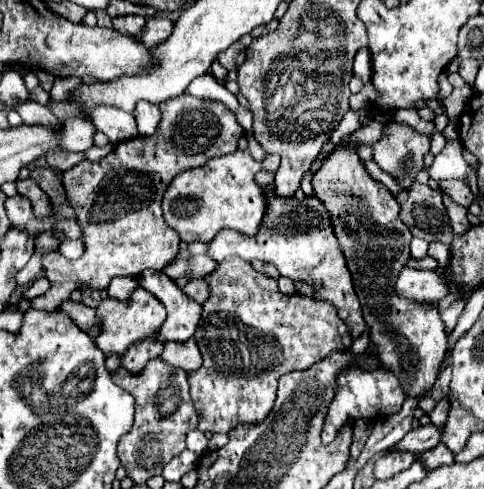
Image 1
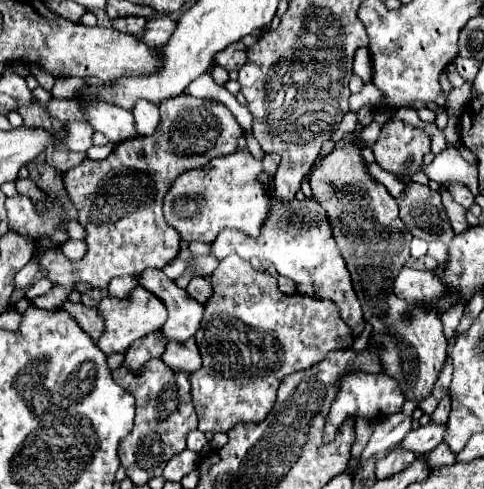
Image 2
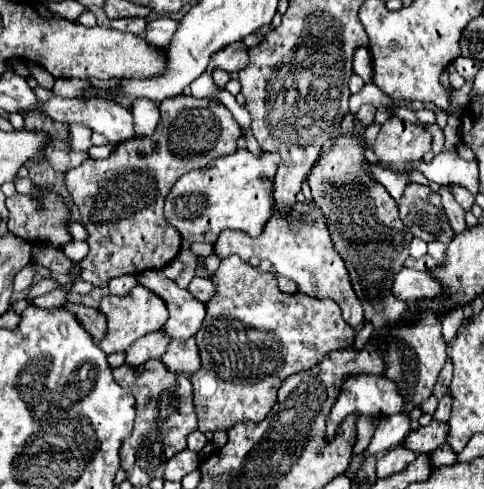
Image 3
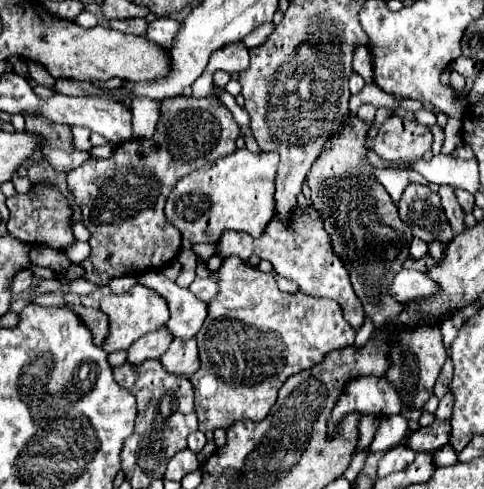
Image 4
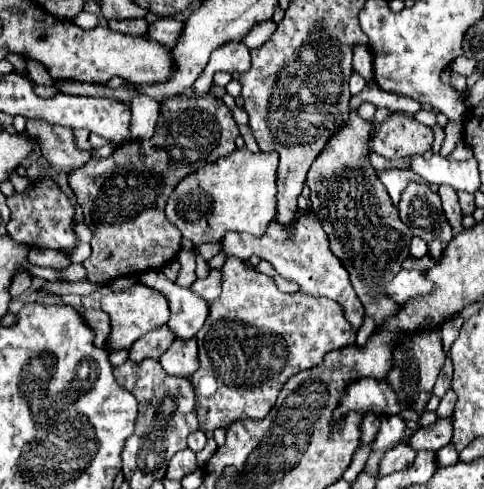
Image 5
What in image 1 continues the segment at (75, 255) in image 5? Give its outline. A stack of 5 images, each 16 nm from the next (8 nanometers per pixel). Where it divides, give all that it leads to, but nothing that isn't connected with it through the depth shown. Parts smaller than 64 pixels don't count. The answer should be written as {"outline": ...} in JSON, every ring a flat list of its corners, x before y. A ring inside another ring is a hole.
{"outline":[[64,240,64,242,60,244,60,254,62,254,64,258,68,258,68,260,80,258,82,252,84,252,84,244,82,244,80,240]]}

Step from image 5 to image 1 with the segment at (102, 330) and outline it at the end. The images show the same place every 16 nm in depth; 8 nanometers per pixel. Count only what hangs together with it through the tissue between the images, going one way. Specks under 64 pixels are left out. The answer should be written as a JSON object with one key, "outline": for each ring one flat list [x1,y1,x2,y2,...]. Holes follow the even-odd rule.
{"outline":[[66,300,62,306,60,306,60,312,64,312,66,316,70,316,80,328,84,328,84,332,88,332,90,336,98,336,98,318,96,318,96,312,94,308,88,308,84,306,82,302,72,302,72,300]]}

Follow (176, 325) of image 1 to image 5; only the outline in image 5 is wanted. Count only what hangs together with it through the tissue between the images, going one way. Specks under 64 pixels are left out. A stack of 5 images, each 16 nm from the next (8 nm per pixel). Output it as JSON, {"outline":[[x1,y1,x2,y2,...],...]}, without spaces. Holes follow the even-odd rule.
{"outline":[[148,270,142,272,138,278,140,284,156,288,156,292,162,292,164,298,168,300,170,306,168,328,172,328,172,334,180,340,196,336,196,332,208,318,208,302,194,296,188,288,180,288,176,282,168,280,162,274,162,270]]}

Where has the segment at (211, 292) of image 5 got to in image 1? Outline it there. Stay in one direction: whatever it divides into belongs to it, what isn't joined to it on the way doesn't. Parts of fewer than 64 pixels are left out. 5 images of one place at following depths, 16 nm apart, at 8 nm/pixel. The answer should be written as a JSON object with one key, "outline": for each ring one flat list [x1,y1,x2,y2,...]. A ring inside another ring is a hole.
{"outline":[[200,278,200,280,190,280,184,288,182,288,184,292,186,292,186,296,190,296,192,300,196,300,198,304,202,304,206,298,208,298,208,284]]}

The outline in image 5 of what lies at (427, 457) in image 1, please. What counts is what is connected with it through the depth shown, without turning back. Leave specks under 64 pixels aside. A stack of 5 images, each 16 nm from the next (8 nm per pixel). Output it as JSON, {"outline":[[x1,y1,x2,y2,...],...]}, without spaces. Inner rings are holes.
{"outline":[[444,446,436,452,436,464,438,466,452,466,458,462,458,452,452,446]]}

